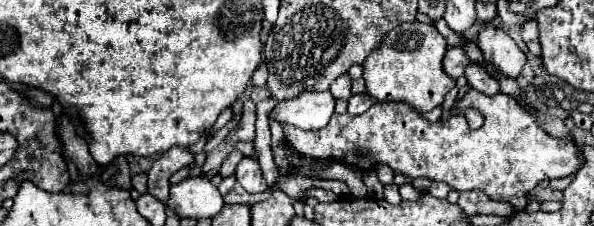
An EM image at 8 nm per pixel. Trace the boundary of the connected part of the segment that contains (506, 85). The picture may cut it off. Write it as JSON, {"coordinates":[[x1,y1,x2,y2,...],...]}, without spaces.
{"coordinates":[[487,70,493,78,497,78,499,82,501,82,501,92,503,94,513,94,513,96,517,96,519,98,519,102,525,106,525,102,523,102,523,98,519,96,519,86,517,86,517,82,515,80,509,80,509,78,505,78,505,76,497,76,493,70]]}

